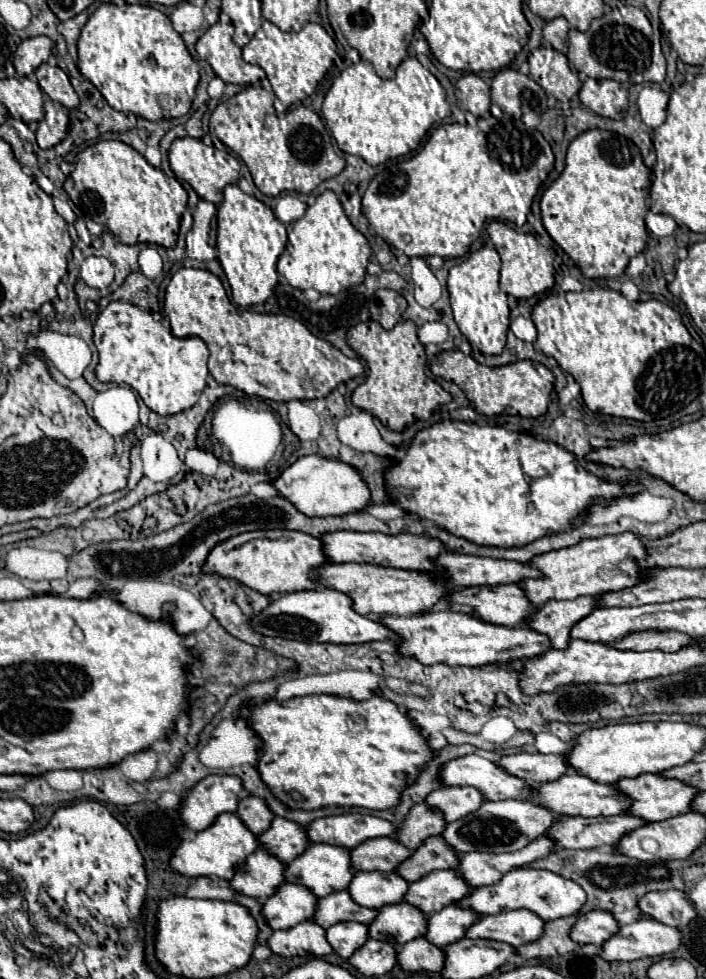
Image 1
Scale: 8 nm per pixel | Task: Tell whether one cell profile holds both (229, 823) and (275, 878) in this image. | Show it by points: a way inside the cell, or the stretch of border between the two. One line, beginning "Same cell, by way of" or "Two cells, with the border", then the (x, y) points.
Two cells, with the border (229, 881), (233, 878), (235, 872), (238, 872), (239, 868), (242, 868), (243, 864), (246, 863), (247, 856), (250, 856), (261, 846)

